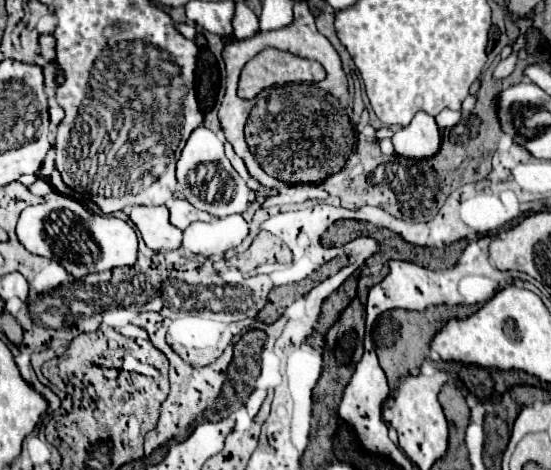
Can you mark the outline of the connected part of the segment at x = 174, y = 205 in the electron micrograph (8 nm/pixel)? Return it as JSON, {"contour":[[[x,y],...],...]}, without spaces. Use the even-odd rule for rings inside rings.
{"contour":[[[169,200],[167,208],[171,212],[171,224],[175,224],[177,228],[185,230],[191,222],[195,220],[203,220],[203,222],[211,222],[211,214],[197,210],[193,204],[189,204],[187,200]]]}

